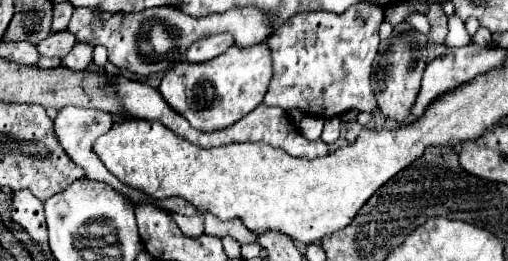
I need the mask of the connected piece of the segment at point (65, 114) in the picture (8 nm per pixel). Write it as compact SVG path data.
M65 107L57 113L55 121L53 121L53 129L55 135L61 143L61 147L65 149L65 153L69 153L69 157L73 159L73 163L77 163L79 167L85 169L85 177L93 179L93 181L101 181L107 183L109 187L115 187L121 195L130 198L132 202L139 202L145 196L141 191L123 185L121 181L115 179L115 175L111 175L105 165L97 159L95 151L93 151L93 143L97 141L97 137L101 137L103 133L107 133L113 127L113 117L105 111L97 111L97 109L85 109L85 107Z

